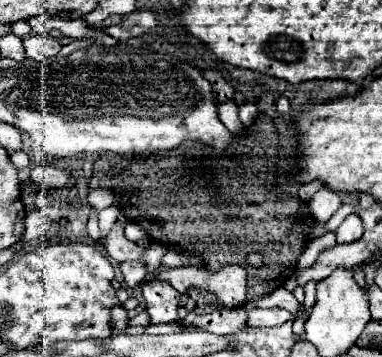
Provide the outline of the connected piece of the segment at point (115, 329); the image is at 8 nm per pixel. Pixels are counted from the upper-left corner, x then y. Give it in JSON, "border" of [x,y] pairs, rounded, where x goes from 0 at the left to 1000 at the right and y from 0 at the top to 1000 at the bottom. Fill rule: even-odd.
{"border":[[[293,863],[293,936],[330,936],[340,930],[335,885],[325,863]]]}

